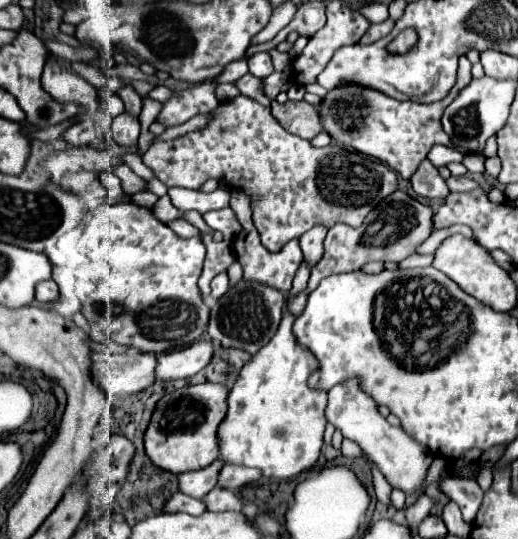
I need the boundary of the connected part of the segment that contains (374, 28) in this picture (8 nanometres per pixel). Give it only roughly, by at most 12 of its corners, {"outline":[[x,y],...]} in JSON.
{"outline":[[391,18],[371,24],[361,44],[371,44],[393,28]]}

